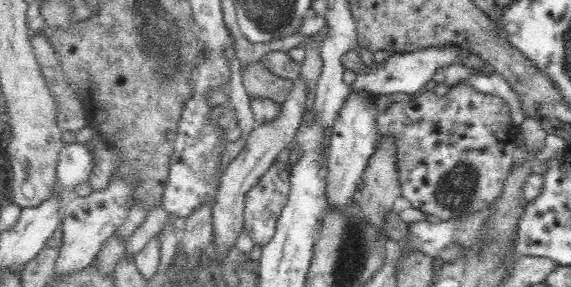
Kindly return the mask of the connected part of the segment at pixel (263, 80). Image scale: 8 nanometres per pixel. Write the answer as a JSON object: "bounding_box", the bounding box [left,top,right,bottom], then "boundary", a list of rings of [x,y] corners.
{"bounding_box":[241,61,293,104],"boundary":[[[259,61],[249,63],[241,73],[250,98],[267,98],[282,104],[293,85],[292,80],[275,75]]]}

